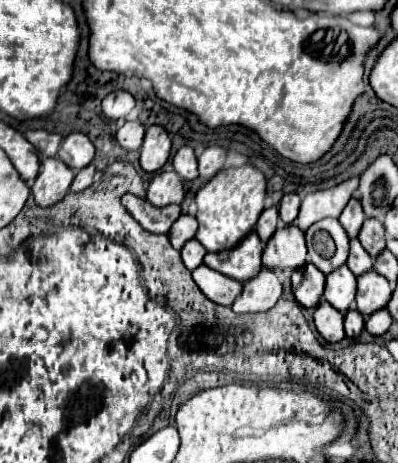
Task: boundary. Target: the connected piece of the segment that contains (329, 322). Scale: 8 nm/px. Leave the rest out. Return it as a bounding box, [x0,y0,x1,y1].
[313,301,345,343]

